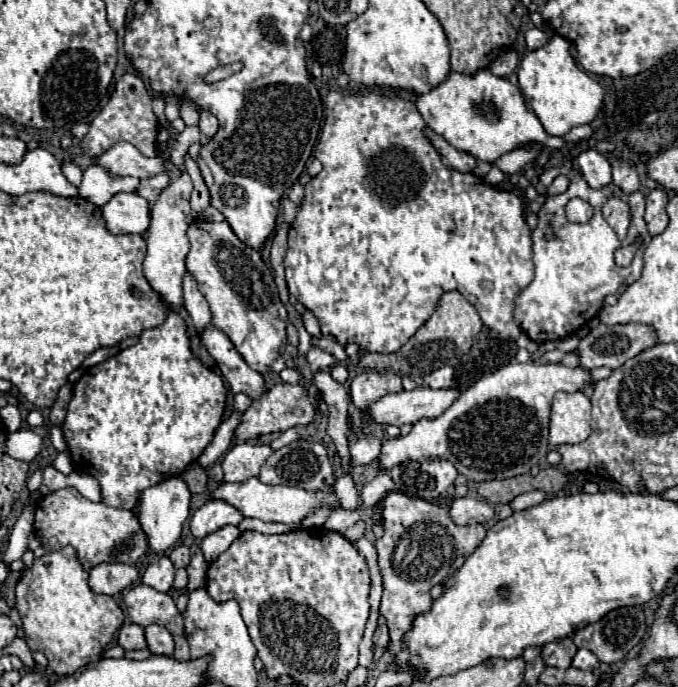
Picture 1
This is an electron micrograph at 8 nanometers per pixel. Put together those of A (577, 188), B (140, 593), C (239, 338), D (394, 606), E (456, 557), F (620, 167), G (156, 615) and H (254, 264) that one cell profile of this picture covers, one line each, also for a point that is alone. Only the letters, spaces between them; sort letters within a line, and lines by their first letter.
A
B G
C H
D E
F

